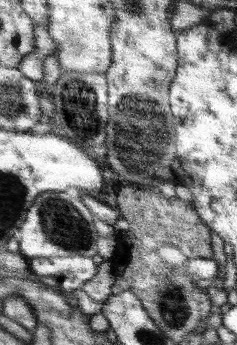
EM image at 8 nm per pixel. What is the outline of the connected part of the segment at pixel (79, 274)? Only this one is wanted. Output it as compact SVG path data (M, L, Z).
M80 254L50 258L39 256L28 259L28 264L30 272L38 278L41 276L56 278L60 282L58 289L62 292L80 289L98 270L92 257Z

